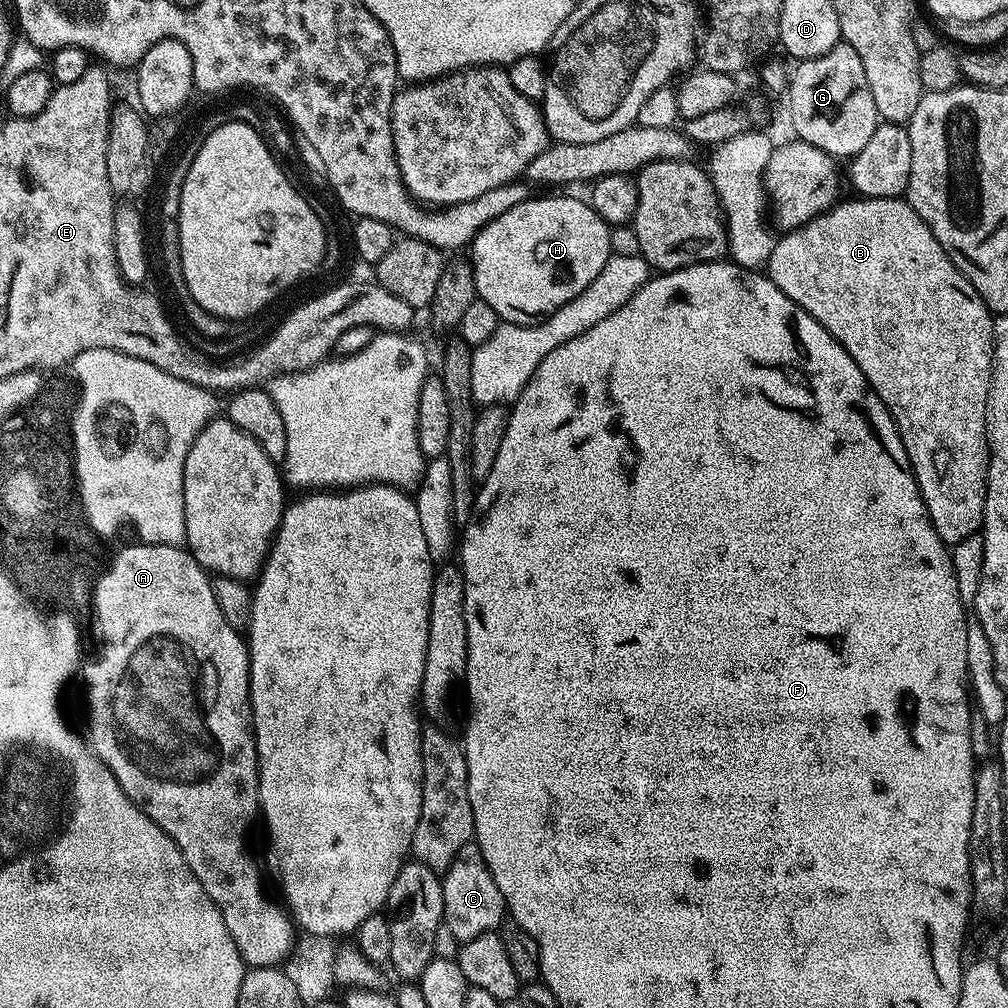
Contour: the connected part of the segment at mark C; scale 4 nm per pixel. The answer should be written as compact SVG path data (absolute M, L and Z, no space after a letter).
M469 842L458 850L454 862L442 874L442 902L444 903L443 927L454 934L458 942L478 938L478 934L497 931L505 923L506 909L502 890L482 858L482 850L474 842Z

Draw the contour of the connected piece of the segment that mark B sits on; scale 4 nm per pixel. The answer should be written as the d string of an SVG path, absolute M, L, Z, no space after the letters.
M851 198L843 204L824 211L820 216L795 228L792 231L785 231L777 239L773 253L766 265L766 275L769 280L786 294L806 314L813 316L819 324L829 332L835 340L858 362L858 370L866 378L866 382L882 398L882 402L888 407L888 413L894 418L896 429L900 432L902 446L906 446L908 461L912 463L912 472L920 487L920 493L924 499L926 510L932 519L934 530L938 538L949 546L962 542L962 538L970 538L977 535L984 527L984 499L986 498L986 486L988 485L988 392L992 388L992 350L994 337L992 326L994 323L993 313L989 312L984 304L984 299L974 290L974 286L954 266L952 259L942 250L938 238L922 222L922 218L908 205L904 198Z

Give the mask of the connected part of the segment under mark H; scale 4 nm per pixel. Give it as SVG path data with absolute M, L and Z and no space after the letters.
M540 194L540 197L523 200L518 206L506 210L502 218L494 218L473 237L470 259L474 270L476 295L485 300L506 324L535 324L554 314L558 306L566 306L570 298L578 298L602 266L614 255L610 226L592 209L587 199L575 200L568 194Z

